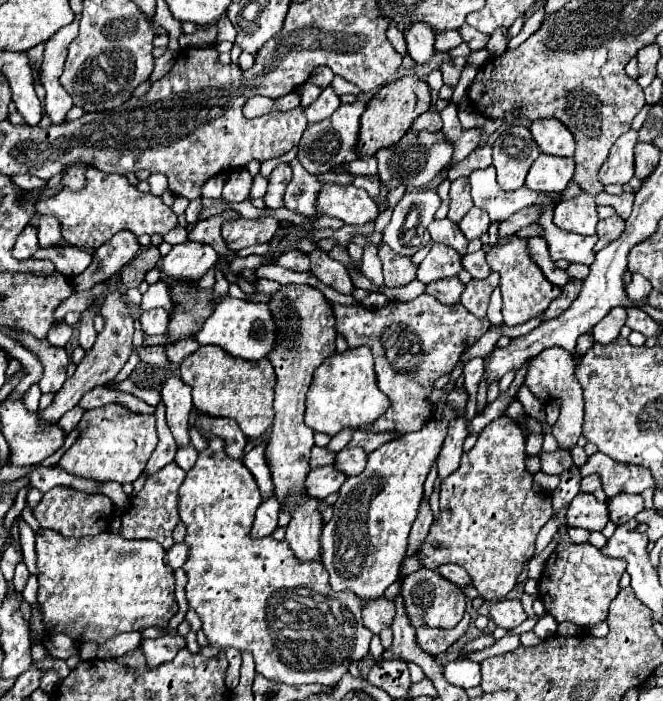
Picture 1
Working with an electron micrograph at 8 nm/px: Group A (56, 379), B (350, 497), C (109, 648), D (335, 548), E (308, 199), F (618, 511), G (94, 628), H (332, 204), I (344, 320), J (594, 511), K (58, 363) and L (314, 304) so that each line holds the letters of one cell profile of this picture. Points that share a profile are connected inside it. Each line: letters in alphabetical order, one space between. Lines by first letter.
A K
B D
C
E
F
G
H
I
J
L

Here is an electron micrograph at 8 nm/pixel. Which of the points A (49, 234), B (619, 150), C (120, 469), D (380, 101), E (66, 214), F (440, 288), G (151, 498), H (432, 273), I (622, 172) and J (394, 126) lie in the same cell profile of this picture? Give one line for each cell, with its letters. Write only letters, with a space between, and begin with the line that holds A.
A
B I
C
D J
E
F
G
H

